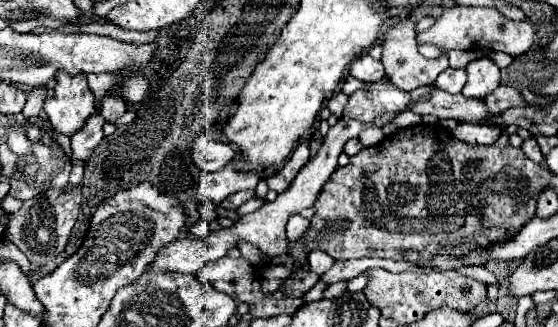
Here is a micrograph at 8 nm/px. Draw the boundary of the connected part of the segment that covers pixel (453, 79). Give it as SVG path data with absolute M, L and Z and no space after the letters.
M448 68L448 70L444 70L444 72L436 78L436 86L438 86L440 90L448 92L448 94L458 94L458 92L464 88L466 78L468 78L466 70L452 70L452 68Z

